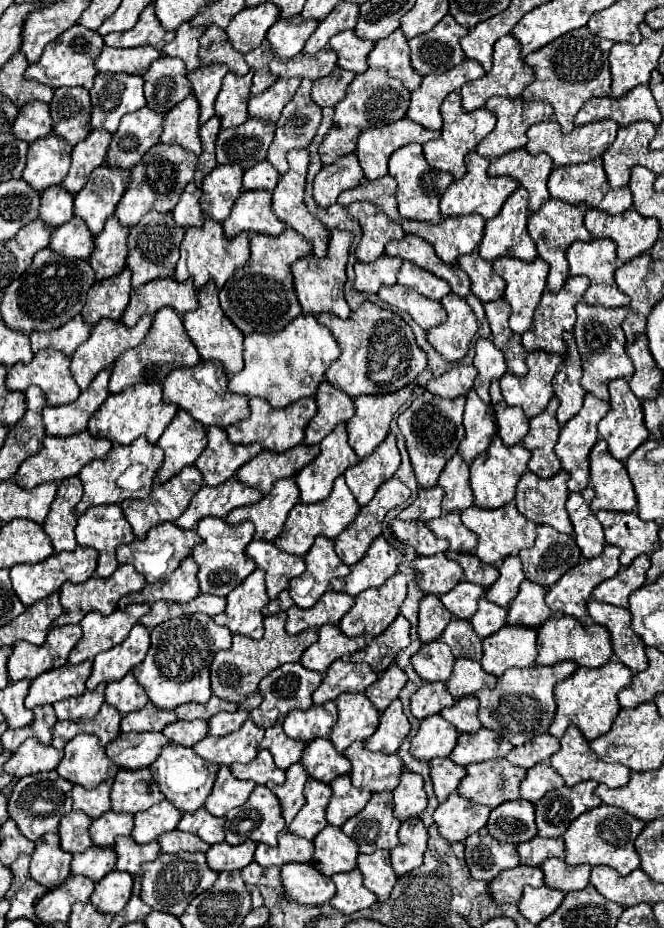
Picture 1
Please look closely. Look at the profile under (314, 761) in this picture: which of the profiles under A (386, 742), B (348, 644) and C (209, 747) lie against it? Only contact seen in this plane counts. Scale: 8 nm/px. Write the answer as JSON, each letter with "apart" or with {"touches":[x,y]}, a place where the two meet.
{"A":"apart","B":"apart","C":"apart"}

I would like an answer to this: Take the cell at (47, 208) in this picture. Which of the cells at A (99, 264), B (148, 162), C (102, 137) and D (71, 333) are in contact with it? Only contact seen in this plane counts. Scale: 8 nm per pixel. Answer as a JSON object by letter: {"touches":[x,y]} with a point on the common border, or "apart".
{"A":"apart","B":"apart","C":{"touches":[66,190]},"D":"apart"}

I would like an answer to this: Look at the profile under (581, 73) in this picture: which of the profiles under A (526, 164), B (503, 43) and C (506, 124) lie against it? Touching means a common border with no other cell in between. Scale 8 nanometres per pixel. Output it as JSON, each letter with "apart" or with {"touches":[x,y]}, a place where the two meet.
{"A":"apart","B":{"touches":[532,75]},"C":{"touches":[542,101]}}

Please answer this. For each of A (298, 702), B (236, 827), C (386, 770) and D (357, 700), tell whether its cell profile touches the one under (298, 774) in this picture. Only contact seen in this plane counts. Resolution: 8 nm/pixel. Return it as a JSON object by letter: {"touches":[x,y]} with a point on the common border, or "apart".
{"A":"apart","B":{"touches":[279,804]},"C":"apart","D":"apart"}

